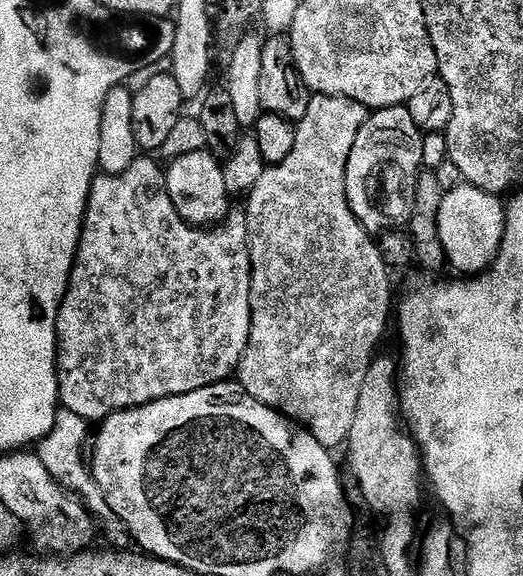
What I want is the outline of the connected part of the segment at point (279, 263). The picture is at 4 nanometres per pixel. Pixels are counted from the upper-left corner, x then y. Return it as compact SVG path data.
M316 95L309 98L308 108L306 109L306 117L302 117L296 123L296 136L294 137L294 151L290 153L290 157L286 157L284 161L275 165L265 166L262 177L258 178L258 183L246 195L246 210L248 213L248 244L250 245L250 261L251 265L251 311L252 311L252 324L250 325L250 337L248 344L244 350L244 355L240 358L240 366L238 368L238 382L243 387L246 393L250 393L250 397L254 397L258 401L262 401L268 407L275 407L281 415L285 415L287 419L292 420L293 423L301 426L304 430L309 431L314 437L314 441L318 441L318 445L329 449L337 449L336 447L343 448L348 442L348 434L350 433L350 425L354 425L354 409L358 409L358 397L362 394L362 380L366 378L366 369L370 369L373 359L377 358L378 350L376 346L380 343L380 338L384 335L384 330L388 327L388 319L390 323L390 316L394 311L394 299L392 303L392 279L388 276L389 264L380 255L380 248L377 240L373 238L369 232L364 230L363 225L358 221L358 217L354 217L354 213L348 204L346 197L346 165L350 161L350 149L354 145L354 137L358 137L358 129L362 129L362 125L368 120L370 111L369 108L363 107L358 101L347 99L341 95Z

